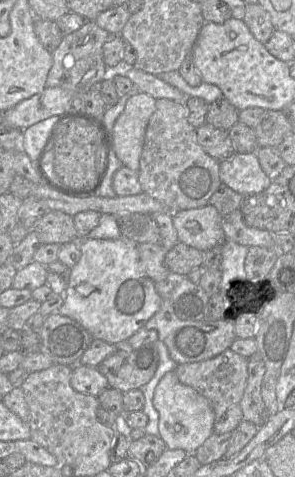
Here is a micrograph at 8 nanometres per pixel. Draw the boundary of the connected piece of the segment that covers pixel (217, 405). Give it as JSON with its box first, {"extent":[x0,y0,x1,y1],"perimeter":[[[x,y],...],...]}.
{"extent":[174,349,248,420],"perimeter":[[[227,349],[205,361],[178,365],[174,372],[182,384],[208,399],[218,420],[231,406],[238,405],[243,397],[248,379],[248,358]]]}

